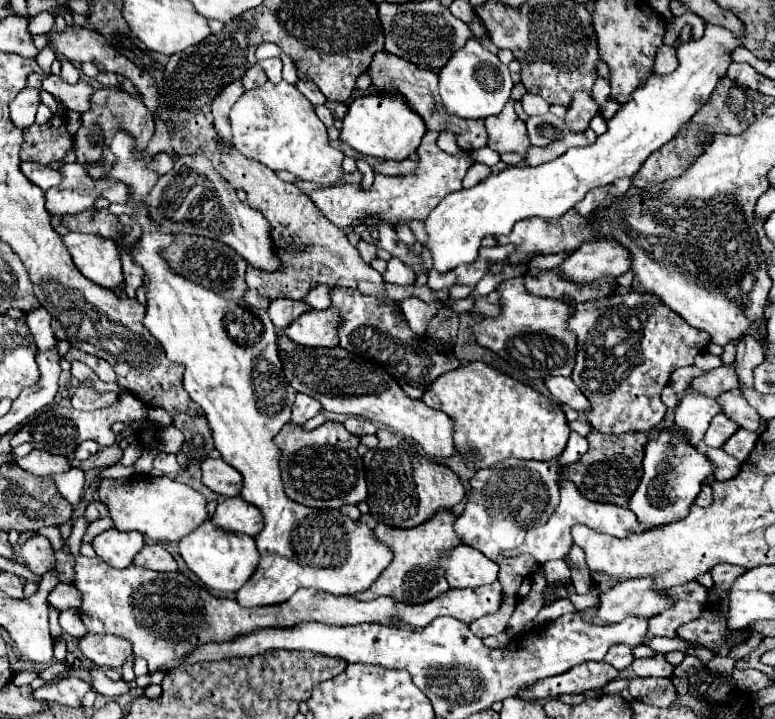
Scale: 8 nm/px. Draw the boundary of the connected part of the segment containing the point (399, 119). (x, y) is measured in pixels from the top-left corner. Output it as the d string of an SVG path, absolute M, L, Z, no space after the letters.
M360 96L350 104L350 110L342 122L340 142L348 144L362 156L380 160L406 160L420 146L426 126L416 112L406 106L402 96Z

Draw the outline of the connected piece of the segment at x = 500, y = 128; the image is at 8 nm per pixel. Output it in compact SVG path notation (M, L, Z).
M510 102L498 116L486 118L486 128L488 128L488 146L492 150L516 152L522 158L526 158L526 152L530 148L526 124L518 120L518 114L514 112Z

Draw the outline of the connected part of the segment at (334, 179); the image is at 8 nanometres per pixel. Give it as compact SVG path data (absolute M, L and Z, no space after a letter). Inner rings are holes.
M266 82L244 92L230 112L232 144L244 156L268 166L270 170L288 170L302 180L320 186L338 184L344 178L342 152L328 144L326 126L316 116L310 100L288 82Z

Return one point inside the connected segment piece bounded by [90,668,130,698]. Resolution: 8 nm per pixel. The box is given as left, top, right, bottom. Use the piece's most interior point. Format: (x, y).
(101, 682)

